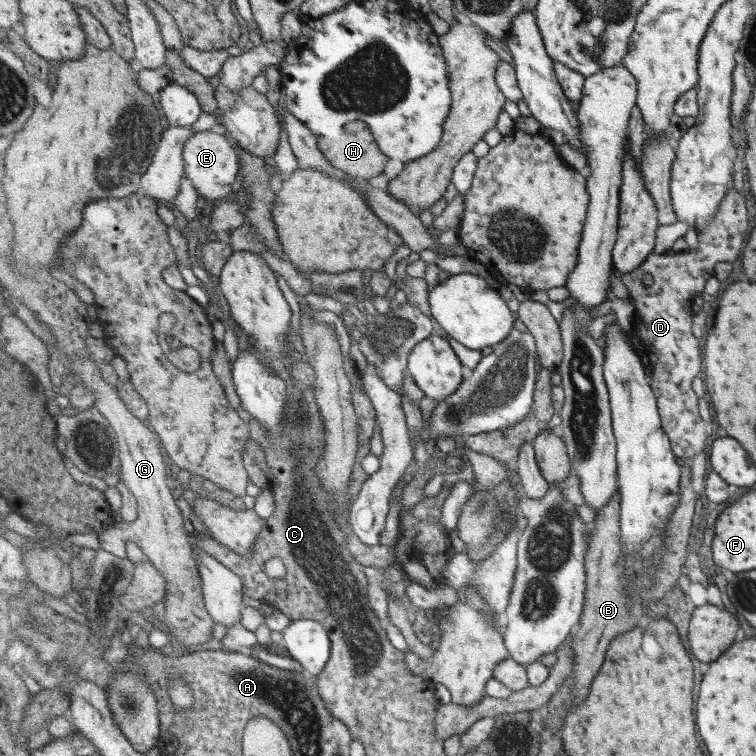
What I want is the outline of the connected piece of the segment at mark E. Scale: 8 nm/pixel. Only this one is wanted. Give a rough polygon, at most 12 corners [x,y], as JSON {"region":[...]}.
{"region":[[194,132],[183,174],[205,199],[225,198],[242,168],[227,134]]}

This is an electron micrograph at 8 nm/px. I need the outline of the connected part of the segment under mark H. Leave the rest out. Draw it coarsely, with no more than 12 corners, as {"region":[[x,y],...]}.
{"region":[[367,122],[318,135],[333,166],[361,180],[389,162]]}

